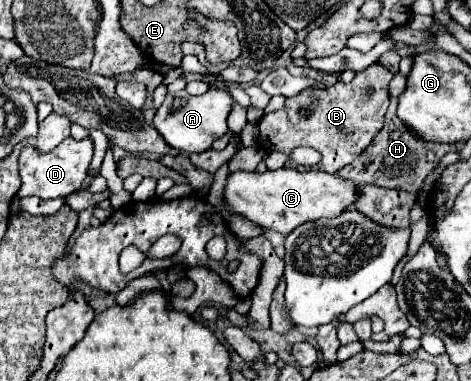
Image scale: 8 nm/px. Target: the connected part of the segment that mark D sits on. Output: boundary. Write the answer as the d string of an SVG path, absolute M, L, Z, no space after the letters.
M66 138L58 148L54 148L48 154L38 152L32 146L24 148L20 154L22 186L16 196L18 198L38 196L42 200L50 200L50 198L60 198L60 196L68 196L68 194L76 192L88 174L88 164L92 160L92 152L94 152L94 144L90 138L80 140L80 142L74 138Z

